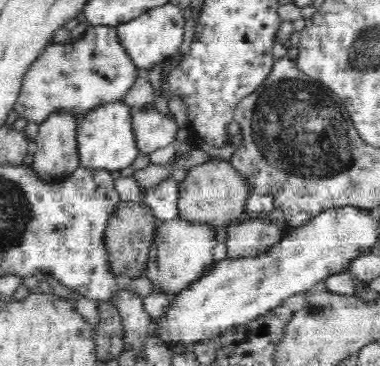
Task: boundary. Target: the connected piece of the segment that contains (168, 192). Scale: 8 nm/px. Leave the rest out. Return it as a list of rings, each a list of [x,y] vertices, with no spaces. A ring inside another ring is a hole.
[[[165,179],[160,185],[147,191],[140,203],[150,210],[157,223],[178,219],[178,182]]]

